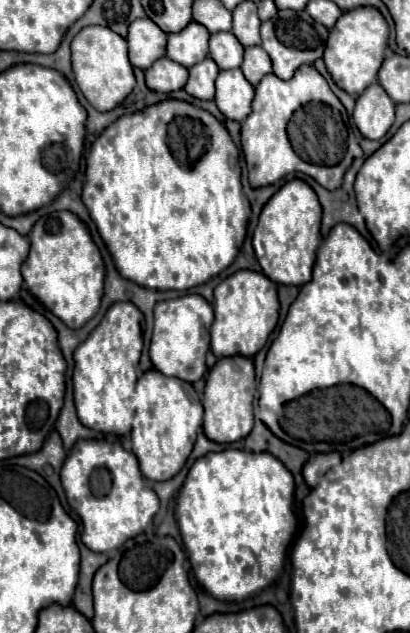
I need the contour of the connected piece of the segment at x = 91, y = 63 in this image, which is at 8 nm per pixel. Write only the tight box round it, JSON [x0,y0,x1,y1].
[71,27,135,111]

